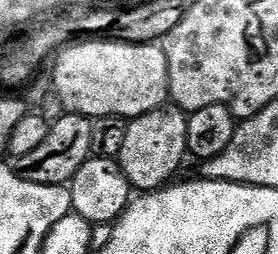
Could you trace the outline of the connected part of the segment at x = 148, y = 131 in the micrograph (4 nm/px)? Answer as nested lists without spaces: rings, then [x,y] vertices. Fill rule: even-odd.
[[[175,105],[159,107],[145,115],[131,120],[126,129],[126,142],[122,144],[119,157],[120,168],[123,169],[128,183],[137,192],[155,193],[171,184],[189,158],[186,145],[186,125],[188,115]],[[176,175],[176,176],[175,176]]]

